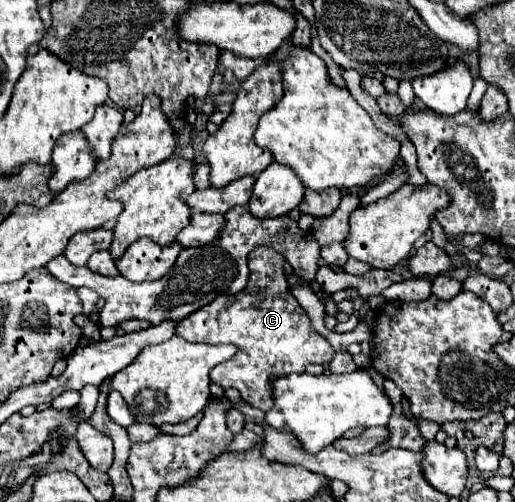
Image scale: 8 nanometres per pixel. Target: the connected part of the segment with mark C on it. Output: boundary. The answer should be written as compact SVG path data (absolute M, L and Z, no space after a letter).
M259 246L253 254L249 254L251 274L241 292L221 294L211 304L189 314L189 318L177 324L177 334L189 342L235 344L239 348L235 358L211 370L211 382L223 388L237 388L245 402L263 412L273 406L273 394L269 390L269 378L273 374L301 374L309 364L333 360L333 346L327 338L313 330L307 312L289 292L283 264L285 258L269 246Z

